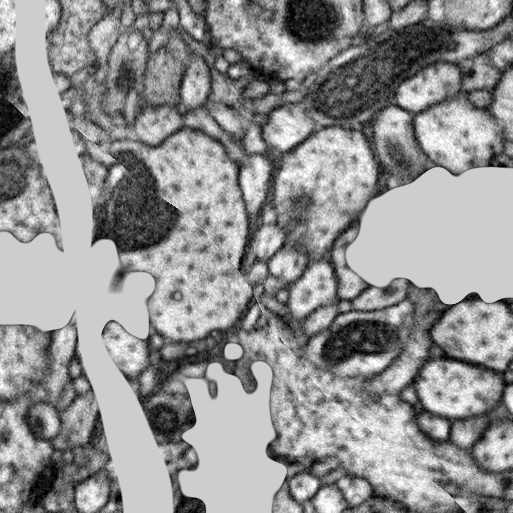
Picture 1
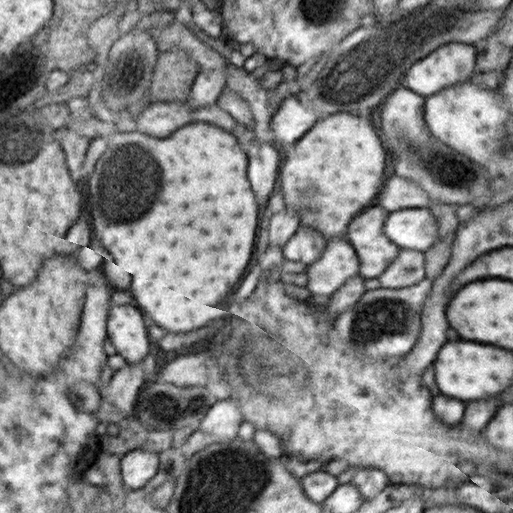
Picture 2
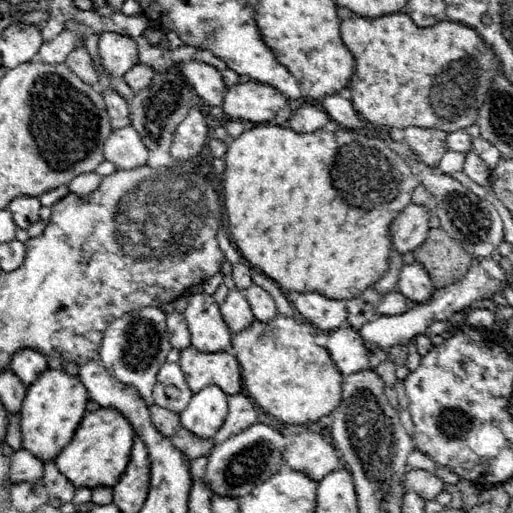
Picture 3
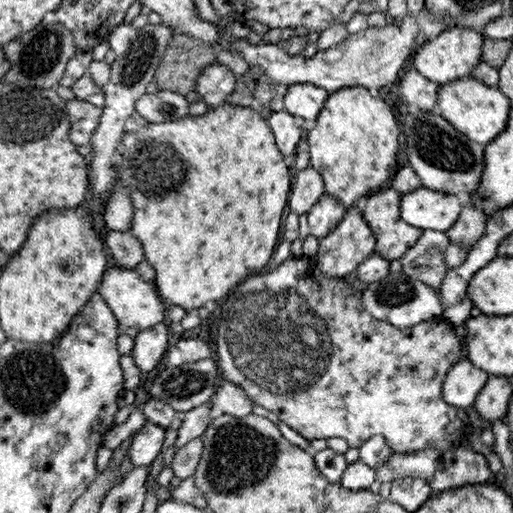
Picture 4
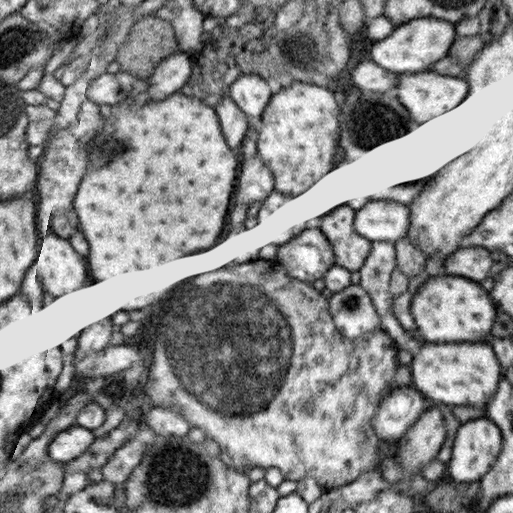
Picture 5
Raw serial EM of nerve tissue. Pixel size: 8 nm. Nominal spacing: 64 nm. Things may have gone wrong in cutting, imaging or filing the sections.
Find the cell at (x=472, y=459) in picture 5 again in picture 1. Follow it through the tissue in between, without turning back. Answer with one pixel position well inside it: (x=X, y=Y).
(x=503, y=446)

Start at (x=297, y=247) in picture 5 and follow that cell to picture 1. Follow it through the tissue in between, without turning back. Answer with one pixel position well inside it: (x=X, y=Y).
(x=318, y=287)

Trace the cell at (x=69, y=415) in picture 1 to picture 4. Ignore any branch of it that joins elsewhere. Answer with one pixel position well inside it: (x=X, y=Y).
(x=152, y=343)

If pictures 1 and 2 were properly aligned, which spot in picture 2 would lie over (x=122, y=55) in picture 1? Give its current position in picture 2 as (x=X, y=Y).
(x=126, y=53)

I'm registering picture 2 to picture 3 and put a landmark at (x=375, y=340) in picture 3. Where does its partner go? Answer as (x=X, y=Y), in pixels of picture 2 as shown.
(x=268, y=105)

